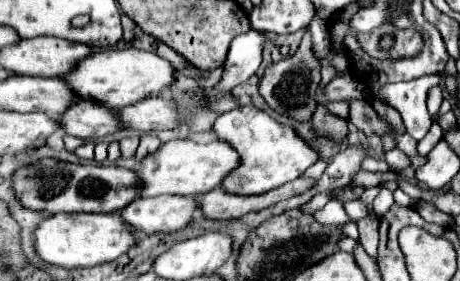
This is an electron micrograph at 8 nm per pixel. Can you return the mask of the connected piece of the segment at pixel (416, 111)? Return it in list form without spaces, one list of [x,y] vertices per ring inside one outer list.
[[[421,76],[409,82],[395,82],[381,86],[379,96],[391,108],[395,108],[405,124],[405,130],[415,138],[421,140],[431,127],[431,118],[427,114],[427,92],[431,86],[441,84],[439,76]]]

